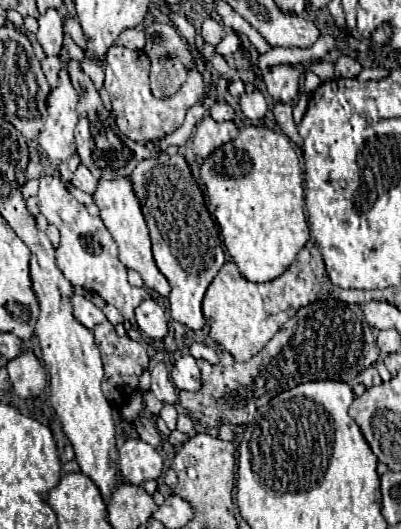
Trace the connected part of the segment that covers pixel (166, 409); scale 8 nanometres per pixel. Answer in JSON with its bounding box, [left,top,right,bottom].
[160,405,176,431]

